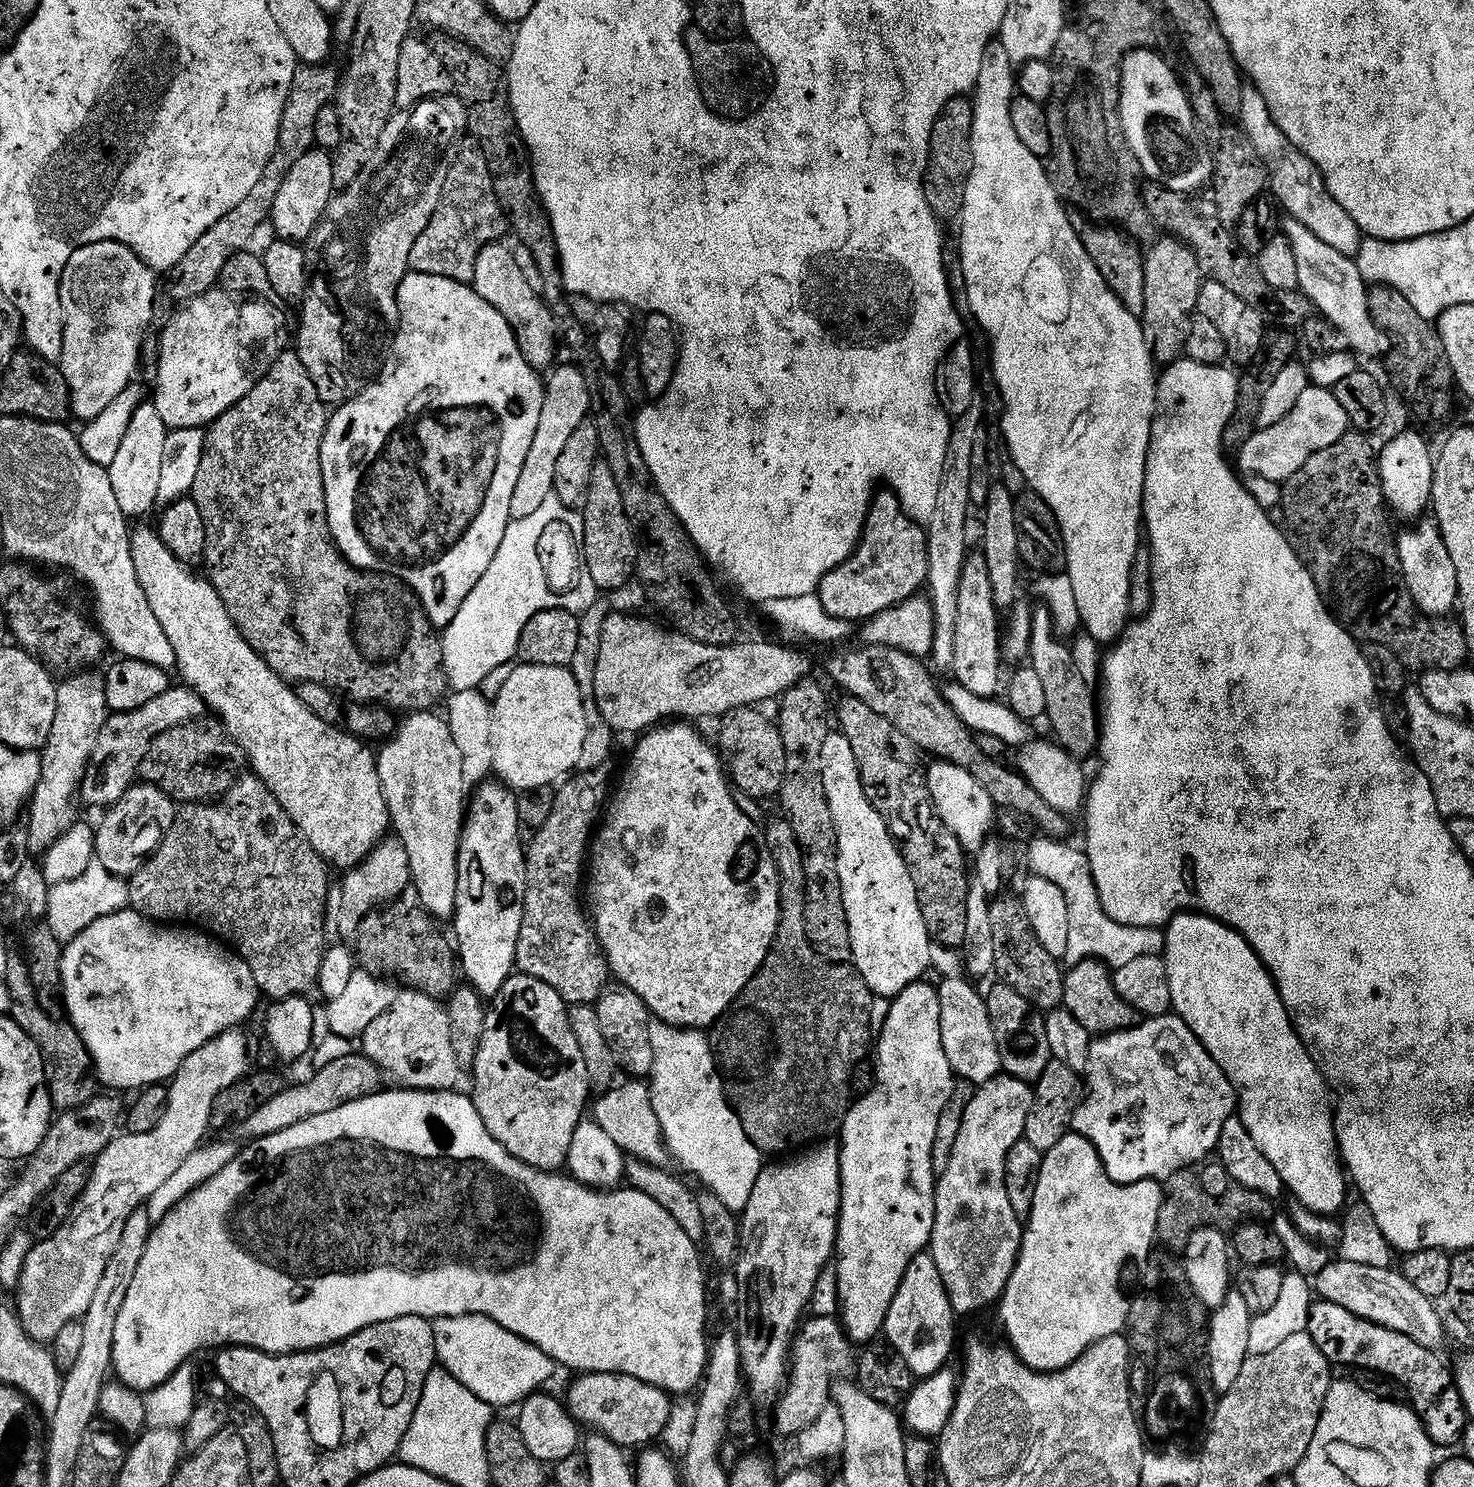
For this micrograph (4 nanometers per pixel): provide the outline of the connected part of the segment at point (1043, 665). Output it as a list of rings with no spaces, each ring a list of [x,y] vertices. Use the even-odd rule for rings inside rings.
[[[1040,606],[1037,612],[1031,613],[1032,642],[1030,645],[1030,666],[1042,678],[1042,690],[1046,694],[1046,720],[1052,723],[1051,735],[1073,759],[1084,762],[1094,752],[1094,742],[1090,740],[1090,683],[1078,671],[1072,657],[1071,647],[1063,644],[1052,623],[1052,613],[1047,607]],[[1056,735],[1056,736],[1055,736]]]

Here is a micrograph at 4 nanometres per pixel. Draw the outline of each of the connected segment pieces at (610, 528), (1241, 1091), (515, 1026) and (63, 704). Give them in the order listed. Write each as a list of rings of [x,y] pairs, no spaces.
[[[598,462],[594,466],[594,474],[590,474],[590,494],[584,507],[584,557],[590,570],[590,578],[594,578],[597,589],[612,592],[615,588],[624,588],[636,575],[636,532],[630,526],[630,518],[622,506],[622,494],[618,490],[618,482],[614,482],[614,474],[610,474],[610,466],[606,462]]]
[[[1196,910],[1181,912],[1166,925],[1164,932],[1164,951],[1162,953],[1164,965],[1168,968],[1170,978],[1170,994],[1172,995],[1172,1006],[1175,1015],[1190,1026],[1190,1030],[1200,1039],[1205,1050],[1220,1063],[1222,1071],[1228,1075],[1229,1082],[1238,1097],[1238,1115],[1250,1138],[1254,1138],[1254,1146],[1266,1154],[1266,1162],[1278,1170],[1278,1178],[1282,1178],[1285,1189],[1289,1193],[1293,1192],[1295,1203],[1301,1204],[1303,1208],[1308,1208],[1311,1212],[1317,1212],[1320,1216],[1335,1217],[1336,1212],[1343,1213],[1349,1203],[1348,1188],[1350,1192],[1350,1180],[1346,1175],[1346,1169],[1340,1158],[1340,1149],[1336,1142],[1336,1125],[1334,1123],[1334,1108],[1330,1103],[1330,1089],[1328,1082],[1320,1073],[1320,1067],[1316,1065],[1316,1059],[1312,1057],[1304,1041],[1296,1032],[1292,1020],[1288,1016],[1286,1006],[1280,997],[1280,991],[1276,989],[1276,983],[1272,980],[1272,975],[1268,972],[1268,967],[1261,962],[1258,954],[1248,945],[1246,938],[1238,934],[1233,928],[1227,928],[1223,922],[1216,920],[1213,916],[1205,916]]]
[[[513,974],[502,986],[502,990],[498,990],[498,994],[491,997],[490,1007],[487,1009],[485,1018],[485,1033],[482,1034],[481,1045],[478,1046],[477,1060],[474,1062],[473,1070],[470,1073],[470,1080],[472,1080],[470,1099],[472,1105],[478,1110],[486,1130],[490,1130],[492,1137],[509,1154],[518,1158],[518,1162],[522,1162],[531,1168],[537,1168],[539,1172],[560,1172],[567,1165],[570,1141],[574,1138],[574,1130],[578,1130],[578,1126],[586,1116],[584,1107],[588,1104],[590,1081],[586,1070],[586,1058],[582,1054],[582,1046],[578,1046],[578,1038],[574,1038],[574,1030],[570,1026],[569,1011],[569,1005],[564,1003],[564,999],[560,997],[558,990],[546,986],[546,982],[523,974]]]
[[[85,670],[69,675],[65,684],[56,689],[56,709],[54,726],[50,726],[50,738],[40,752],[40,781],[32,792],[30,807],[26,812],[28,830],[28,850],[33,857],[43,857],[45,852],[77,823],[76,804],[84,775],[98,734],[106,726],[110,709],[106,702],[105,677],[96,670]]]

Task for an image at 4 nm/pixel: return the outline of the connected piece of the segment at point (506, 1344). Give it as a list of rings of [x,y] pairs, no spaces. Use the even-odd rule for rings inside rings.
[[[455,1316],[454,1318],[442,1318],[441,1320],[432,1321],[434,1330],[434,1346],[436,1347],[436,1359],[439,1367],[447,1370],[470,1394],[482,1398],[482,1402],[493,1406],[499,1404],[519,1405],[528,1396],[539,1393],[544,1383],[558,1371],[558,1365],[538,1346],[518,1338],[518,1334],[510,1334],[498,1322],[494,1322],[485,1316]]]

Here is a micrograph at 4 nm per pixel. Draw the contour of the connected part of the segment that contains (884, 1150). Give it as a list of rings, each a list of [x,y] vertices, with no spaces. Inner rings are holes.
[[[921,982],[918,984],[911,984],[906,990],[902,990],[902,994],[895,997],[891,1001],[892,1004],[888,1008],[888,1017],[884,1020],[884,1029],[879,1029],[878,1032],[878,1043],[874,1048],[874,1056],[876,1052],[876,1085],[861,1098],[860,1101],[853,1103],[848,1110],[848,1117],[844,1123],[844,1127],[840,1129],[838,1133],[838,1139],[840,1142],[840,1222],[836,1226],[836,1250],[834,1253],[834,1260],[837,1264],[838,1269],[838,1296],[839,1296],[839,1319],[844,1325],[844,1331],[848,1334],[848,1339],[852,1341],[853,1345],[864,1346],[869,1342],[875,1341],[877,1337],[883,1333],[884,1323],[886,1322],[886,1314],[890,1314],[890,1302],[894,1302],[894,1294],[898,1294],[898,1286],[902,1286],[902,1278],[906,1274],[906,1270],[910,1266],[910,1262],[915,1256],[921,1255],[931,1245],[932,1235],[934,1234],[934,1214],[936,1213],[936,1185],[938,1178],[934,1174],[934,1162],[932,1161],[932,1155],[934,1154],[934,1134],[938,1134],[938,1118],[942,1118],[942,1110],[946,1106],[946,1102],[950,1102],[950,1094],[954,1090],[954,1086],[957,1081],[954,1079],[954,1073],[950,1062],[946,1058],[946,1050],[942,1046],[942,1006],[940,1005],[940,993],[935,987],[932,988],[928,985],[928,982]]]

